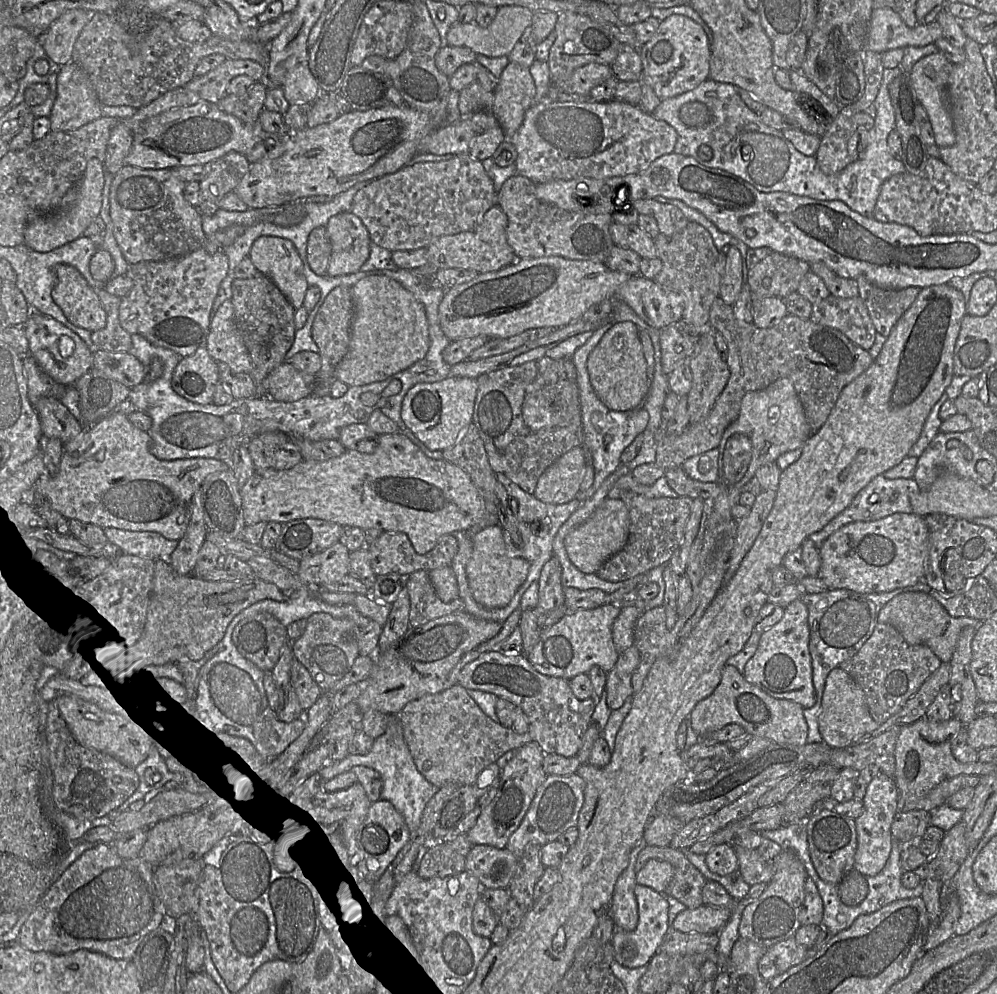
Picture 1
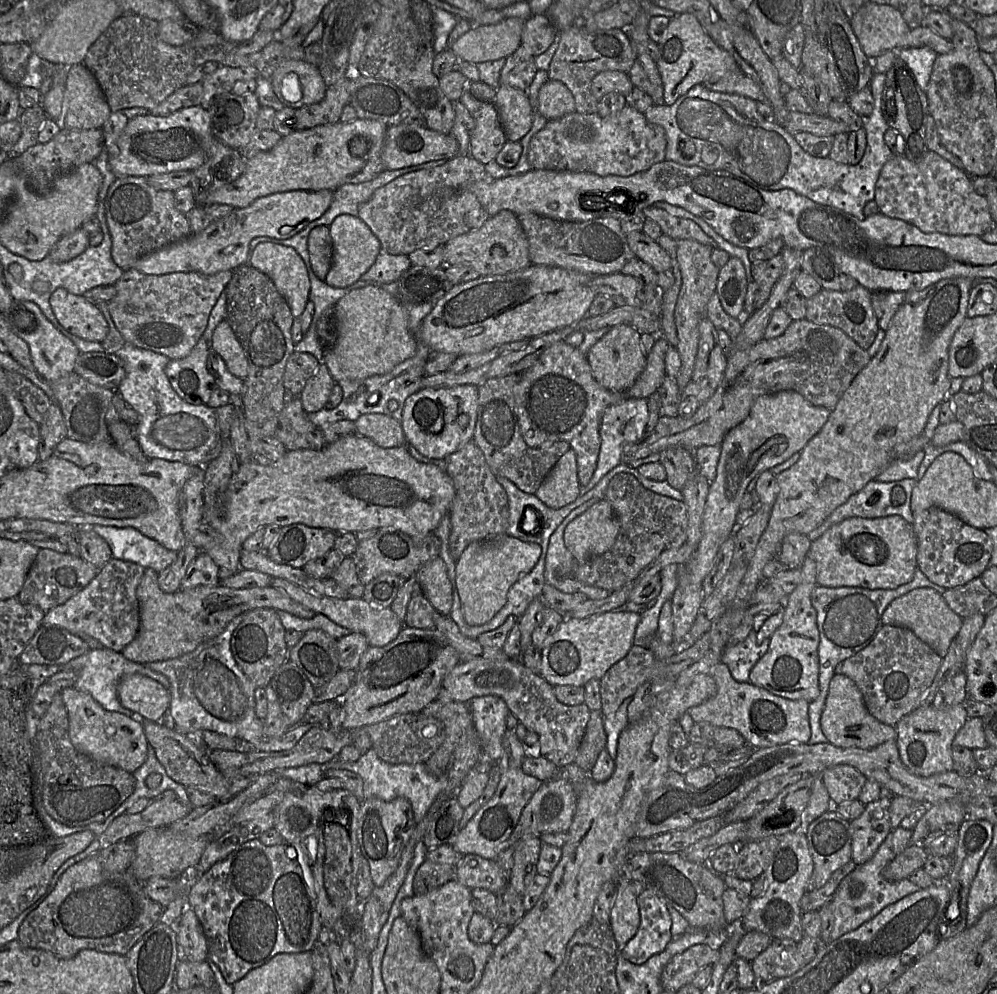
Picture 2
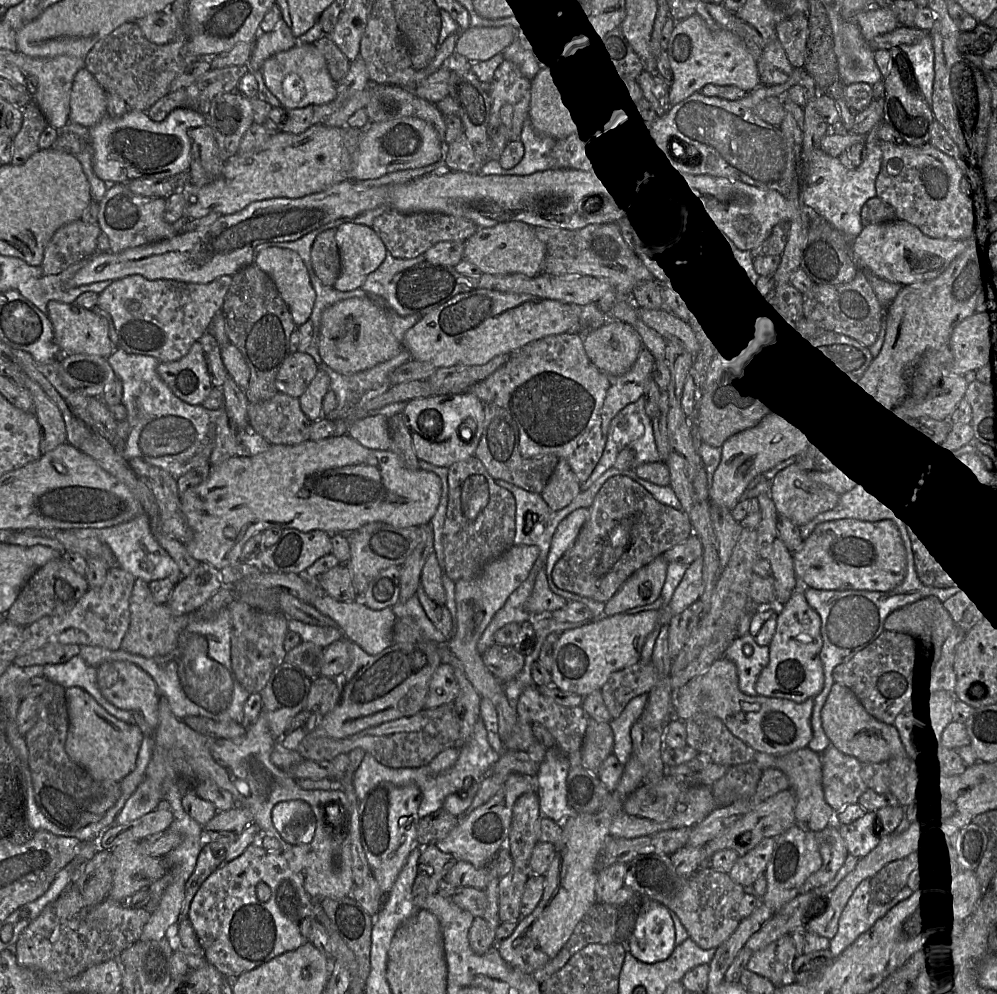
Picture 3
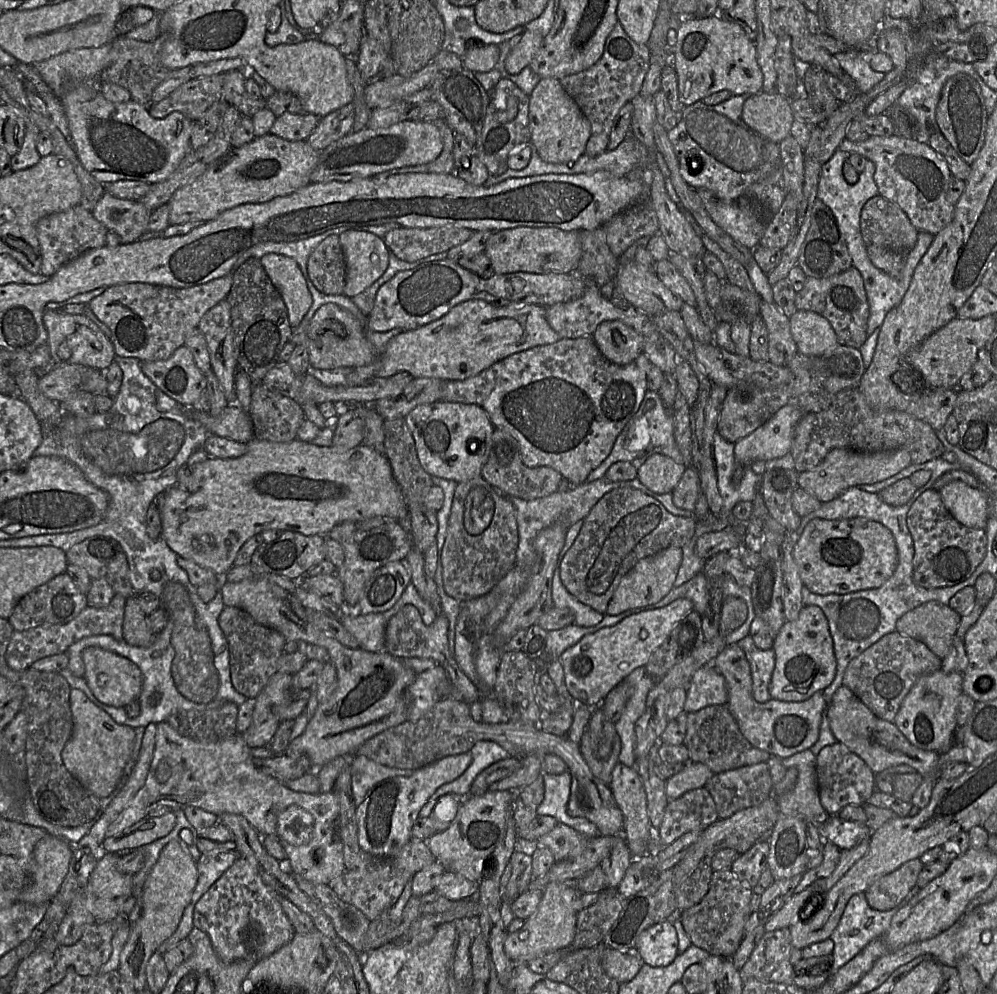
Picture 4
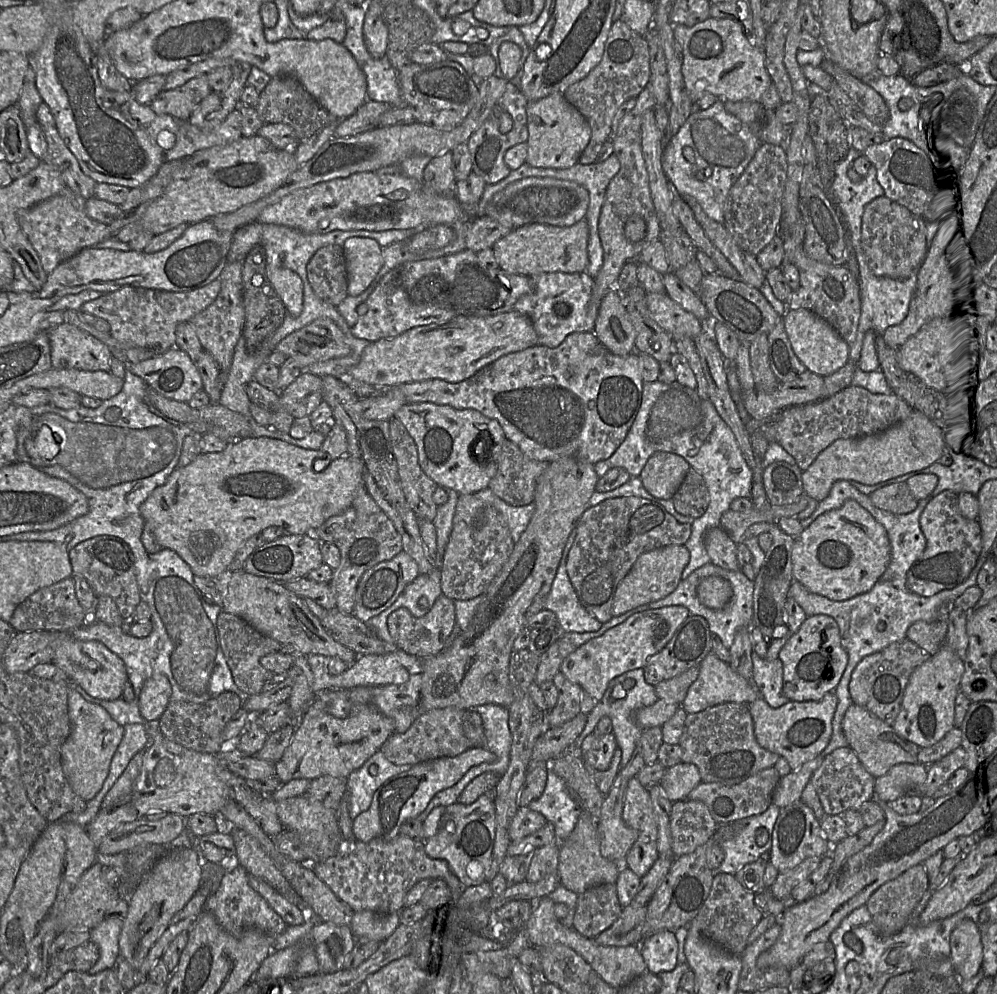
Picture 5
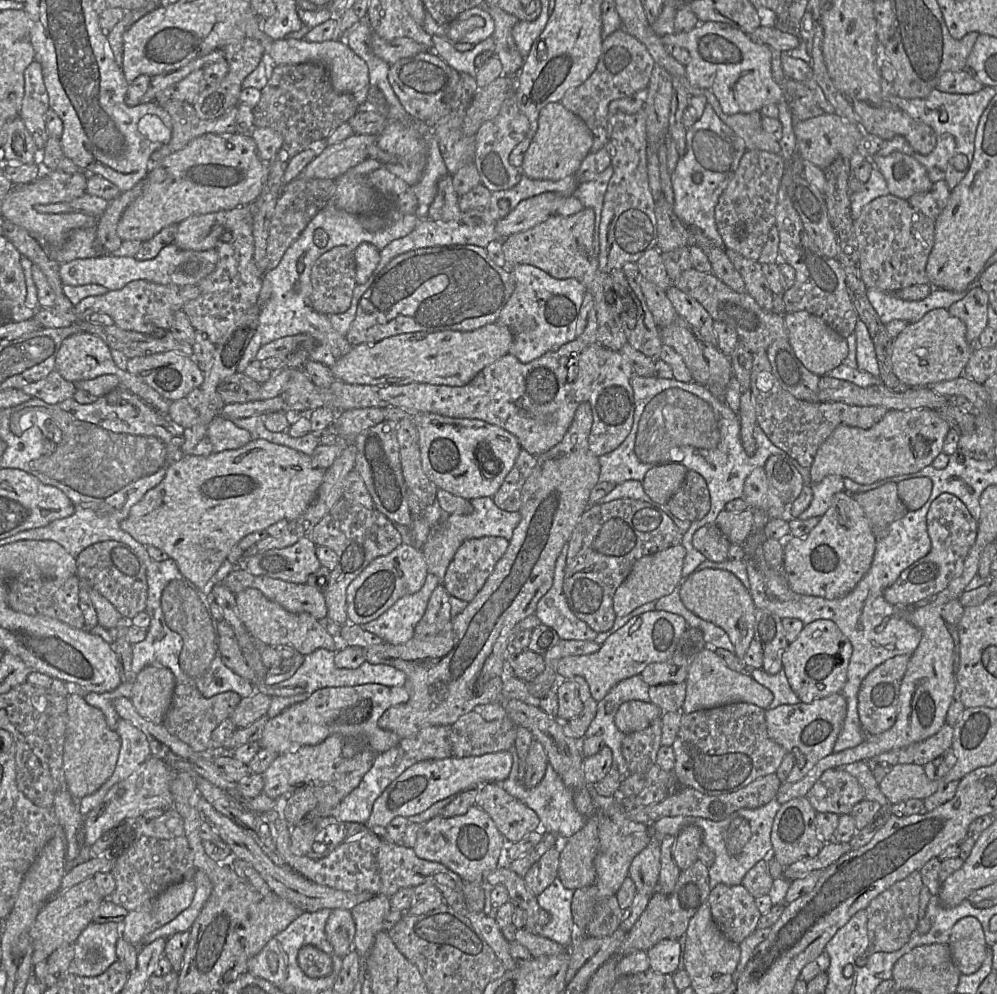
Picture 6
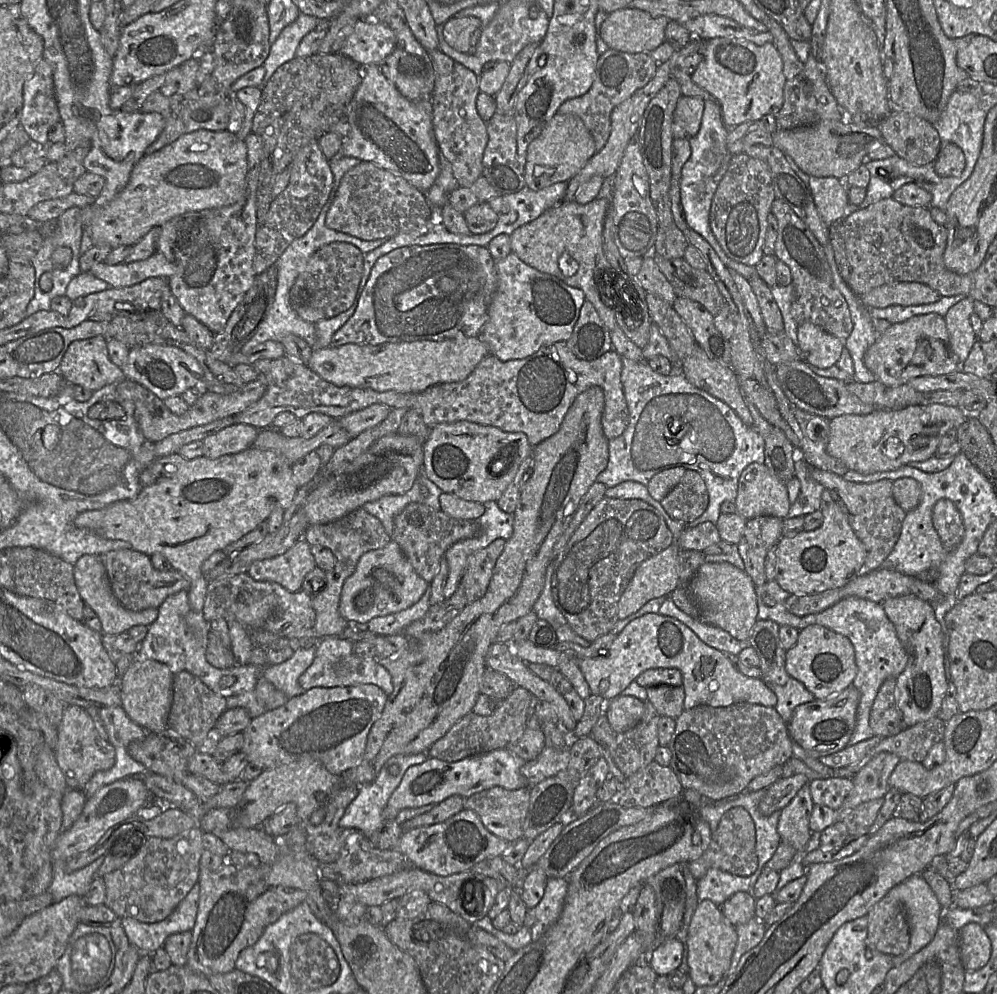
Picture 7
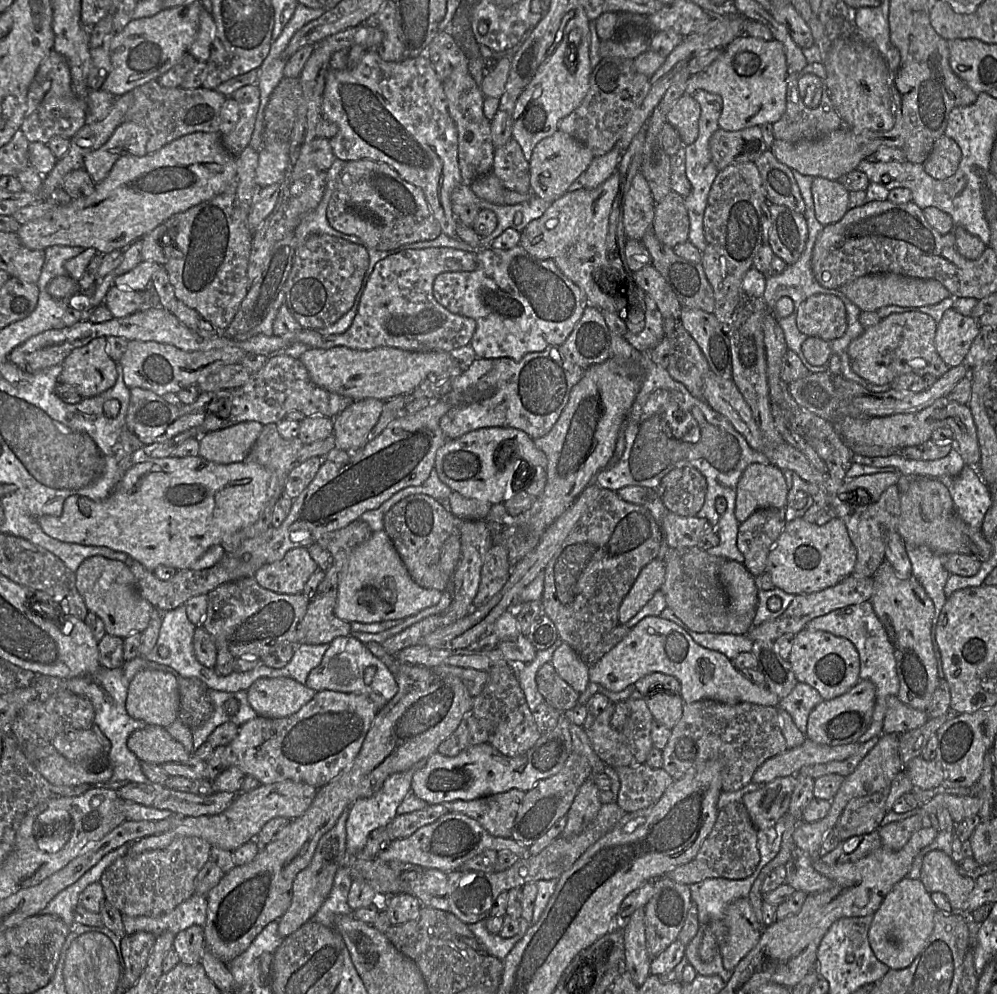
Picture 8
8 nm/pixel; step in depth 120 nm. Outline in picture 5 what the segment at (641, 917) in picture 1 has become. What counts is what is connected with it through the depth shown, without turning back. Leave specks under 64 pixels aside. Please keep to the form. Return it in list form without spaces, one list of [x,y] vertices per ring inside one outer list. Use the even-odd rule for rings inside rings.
[[[664,930],[646,936],[639,950],[647,970],[653,974],[672,971],[678,965],[678,942],[672,931]]]

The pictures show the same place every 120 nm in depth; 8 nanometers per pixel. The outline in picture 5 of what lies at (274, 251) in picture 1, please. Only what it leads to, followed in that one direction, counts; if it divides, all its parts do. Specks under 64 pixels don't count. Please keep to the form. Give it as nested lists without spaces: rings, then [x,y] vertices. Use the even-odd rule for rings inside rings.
[[[266,264],[266,273],[282,299],[287,312],[299,316],[303,310],[303,282],[294,271],[285,267],[272,267]]]

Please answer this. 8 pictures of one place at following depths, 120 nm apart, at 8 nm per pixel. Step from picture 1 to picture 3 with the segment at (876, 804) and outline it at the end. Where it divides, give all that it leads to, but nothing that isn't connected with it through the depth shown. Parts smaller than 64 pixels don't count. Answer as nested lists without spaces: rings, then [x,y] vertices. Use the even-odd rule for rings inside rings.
[[[867,811],[853,823],[839,825],[840,834],[850,855],[864,858],[877,847],[881,836],[876,832],[876,820],[876,812]]]

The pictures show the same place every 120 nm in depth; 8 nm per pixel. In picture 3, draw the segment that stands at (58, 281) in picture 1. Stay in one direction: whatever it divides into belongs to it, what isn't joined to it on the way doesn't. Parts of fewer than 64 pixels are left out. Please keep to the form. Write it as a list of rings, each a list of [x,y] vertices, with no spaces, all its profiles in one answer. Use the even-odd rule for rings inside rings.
[[[54,300],[48,303],[47,310],[47,316],[53,326],[54,341],[63,355],[85,354],[107,359],[115,351],[108,336],[106,319],[100,318],[91,309]]]

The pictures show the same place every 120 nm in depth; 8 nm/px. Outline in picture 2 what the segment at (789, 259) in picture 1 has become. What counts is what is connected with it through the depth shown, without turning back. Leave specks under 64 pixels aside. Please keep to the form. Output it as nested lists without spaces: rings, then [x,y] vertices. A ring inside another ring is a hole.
[[[776,256],[762,261],[753,262],[751,265],[753,280],[758,284],[756,310],[768,300],[772,288],[783,272],[783,257]]]

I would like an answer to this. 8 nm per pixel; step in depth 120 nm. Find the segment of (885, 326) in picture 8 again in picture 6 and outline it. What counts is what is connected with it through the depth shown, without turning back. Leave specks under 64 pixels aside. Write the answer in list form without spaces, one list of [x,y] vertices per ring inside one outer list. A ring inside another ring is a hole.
[[[947,309],[927,312],[919,321],[908,325],[892,343],[892,369],[898,379],[910,387],[930,387],[938,382],[963,375],[974,345],[966,339],[966,325]]]

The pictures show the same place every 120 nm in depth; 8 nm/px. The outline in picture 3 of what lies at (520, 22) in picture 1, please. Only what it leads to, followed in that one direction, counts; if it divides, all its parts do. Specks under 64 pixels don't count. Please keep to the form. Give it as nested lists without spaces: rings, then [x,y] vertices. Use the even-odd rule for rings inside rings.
[[[470,27],[459,33],[455,52],[471,63],[487,61],[502,54],[516,37],[505,27]]]

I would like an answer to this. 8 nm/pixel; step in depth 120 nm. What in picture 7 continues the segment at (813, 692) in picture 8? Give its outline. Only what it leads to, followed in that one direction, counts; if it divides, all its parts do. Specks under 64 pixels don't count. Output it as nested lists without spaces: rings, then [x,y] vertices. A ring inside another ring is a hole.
[[[789,677],[783,685],[770,682],[765,682],[765,684],[777,696],[777,703],[774,708],[787,723],[798,705],[815,699],[814,695],[800,681],[792,677]]]

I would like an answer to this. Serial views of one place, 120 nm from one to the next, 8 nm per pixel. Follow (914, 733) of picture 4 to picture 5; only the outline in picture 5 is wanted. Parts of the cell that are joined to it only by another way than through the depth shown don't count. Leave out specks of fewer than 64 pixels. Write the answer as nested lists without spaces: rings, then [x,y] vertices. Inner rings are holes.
[[[944,643],[937,653],[928,656],[910,675],[900,712],[894,723],[894,732],[902,739],[909,741],[919,748],[927,748],[940,741],[953,727],[955,698],[960,691],[960,681],[964,672],[964,661],[955,651]]]

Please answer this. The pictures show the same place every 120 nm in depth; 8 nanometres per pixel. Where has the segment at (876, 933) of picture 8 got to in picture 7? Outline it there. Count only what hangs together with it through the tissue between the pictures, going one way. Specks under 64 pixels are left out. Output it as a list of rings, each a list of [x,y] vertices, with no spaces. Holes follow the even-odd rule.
[[[920,874],[895,885],[886,895],[901,903],[910,928],[908,949],[903,954],[892,956],[893,966],[898,966],[933,939],[943,921],[943,908]]]

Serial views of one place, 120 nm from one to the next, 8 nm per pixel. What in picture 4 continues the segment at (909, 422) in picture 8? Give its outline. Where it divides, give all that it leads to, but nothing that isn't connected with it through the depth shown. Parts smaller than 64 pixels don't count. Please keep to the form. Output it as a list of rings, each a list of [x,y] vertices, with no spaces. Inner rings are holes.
[[[835,448],[816,467],[798,473],[798,486],[821,503],[825,503],[835,499],[850,487],[885,480],[911,464],[910,453],[905,449],[865,453]]]

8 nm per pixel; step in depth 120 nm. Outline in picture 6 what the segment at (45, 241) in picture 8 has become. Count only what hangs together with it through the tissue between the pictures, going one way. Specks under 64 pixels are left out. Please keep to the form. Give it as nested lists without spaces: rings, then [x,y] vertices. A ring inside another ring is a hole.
[[[204,134],[152,165],[141,195],[123,212],[117,234],[122,240],[153,238],[163,228],[196,215],[227,211],[253,202],[261,193],[268,164],[258,157],[250,134]]]

